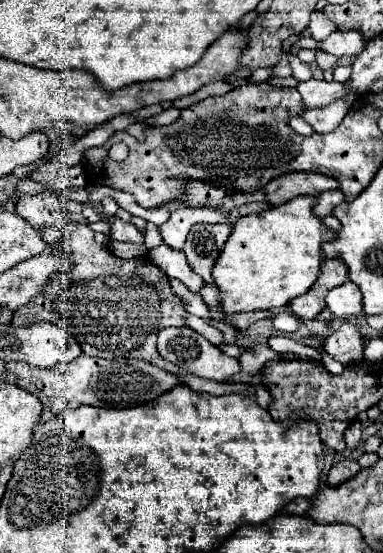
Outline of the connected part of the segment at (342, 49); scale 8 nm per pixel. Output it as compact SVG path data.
M334 31L324 41L314 41L312 37L304 37L304 39L296 41L294 45L308 47L308 49L320 49L320 51L332 53L336 57L342 57L342 55L356 57L366 47L366 41L360 35L360 31Z

